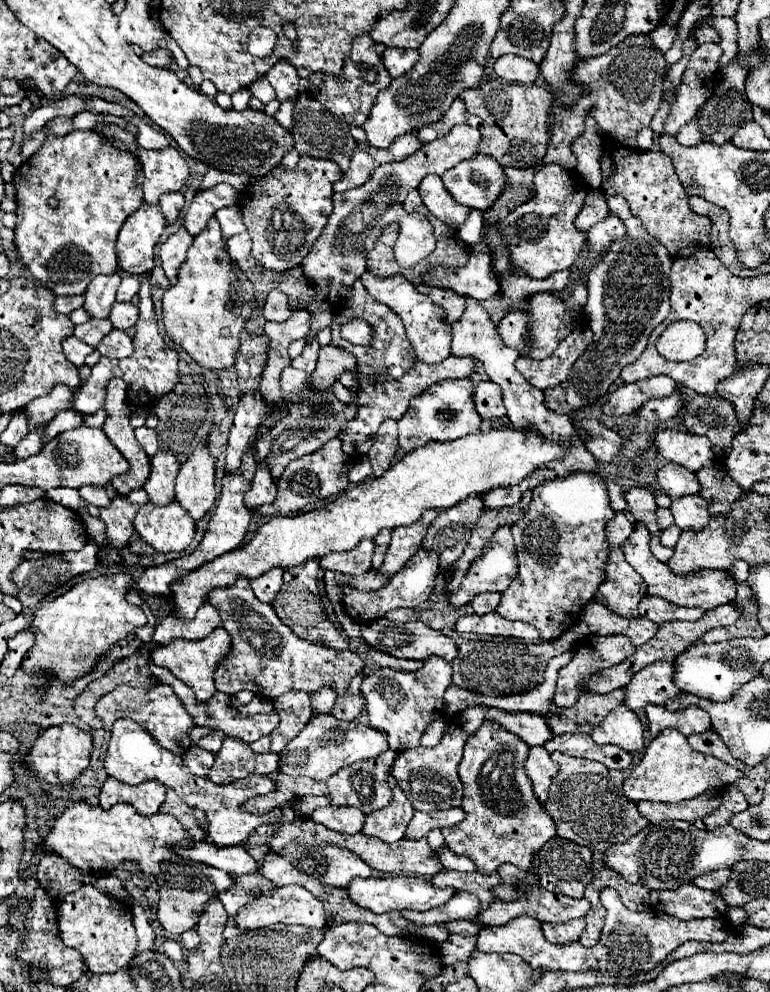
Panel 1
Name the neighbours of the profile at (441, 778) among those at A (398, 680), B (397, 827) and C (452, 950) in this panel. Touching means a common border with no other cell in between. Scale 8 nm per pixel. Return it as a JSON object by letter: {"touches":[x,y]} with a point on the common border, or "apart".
{"A":{"touches":[409,749]},"B":{"touches":[403,791]},"C":"apart"}

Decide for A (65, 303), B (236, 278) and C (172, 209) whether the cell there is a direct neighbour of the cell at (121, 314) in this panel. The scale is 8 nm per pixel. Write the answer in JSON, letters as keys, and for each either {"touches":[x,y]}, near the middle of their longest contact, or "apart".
{"A":"apart","B":"apart","C":"apart"}

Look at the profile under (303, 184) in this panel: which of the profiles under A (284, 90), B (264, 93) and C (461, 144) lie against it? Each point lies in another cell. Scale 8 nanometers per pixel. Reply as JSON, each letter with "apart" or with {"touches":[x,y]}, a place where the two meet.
{"A":"apart","B":"apart","C":{"touches":[321,231]}}

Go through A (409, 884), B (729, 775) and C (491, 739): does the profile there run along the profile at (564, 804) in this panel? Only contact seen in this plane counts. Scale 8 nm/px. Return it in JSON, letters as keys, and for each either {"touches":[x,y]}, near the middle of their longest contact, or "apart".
{"A":"apart","B":{"touches":[625,794]},"C":{"touches":[551,818]}}

